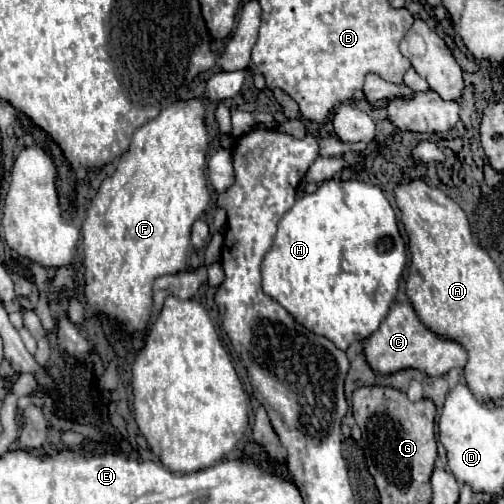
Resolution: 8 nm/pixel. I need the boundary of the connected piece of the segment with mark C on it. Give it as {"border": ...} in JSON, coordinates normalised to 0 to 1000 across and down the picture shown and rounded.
{"border":[[[788,599],[772,611],[768,631],[756,639],[752,655],[732,667],[724,679],[724,706],[740,734],[756,734],[756,742],[776,742],[780,734],[827,730],[847,746],[883,746],[899,730],[923,730],[927,694],[891,671],[875,671],[859,663],[823,623],[812,599]]]}

